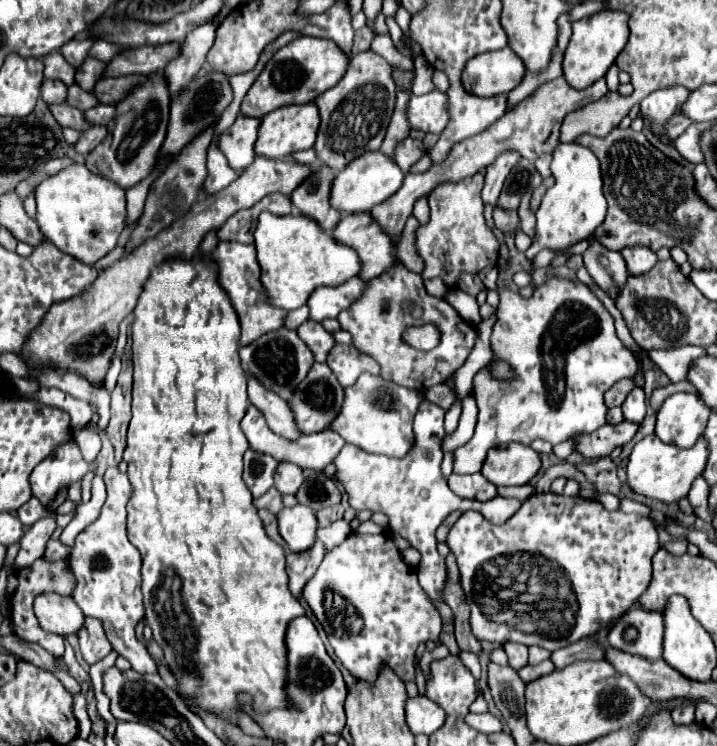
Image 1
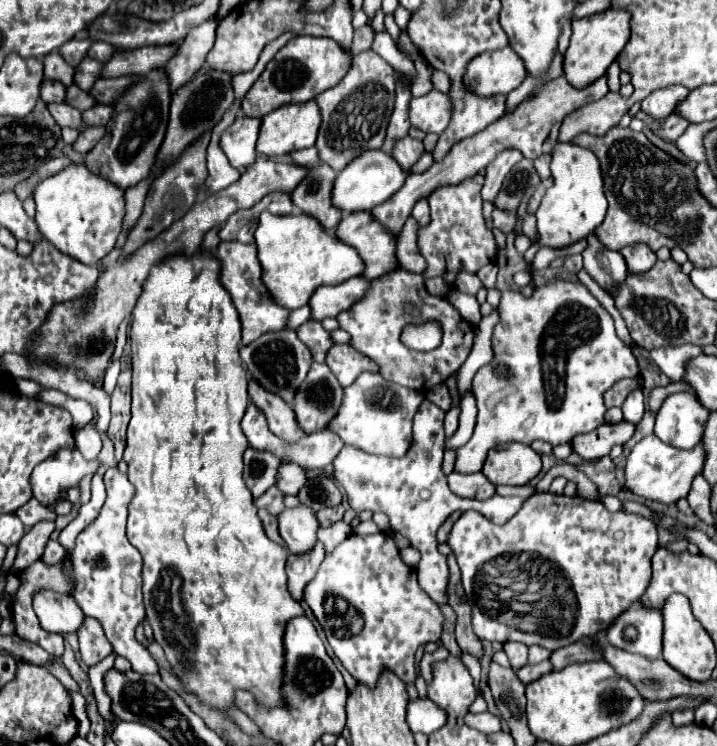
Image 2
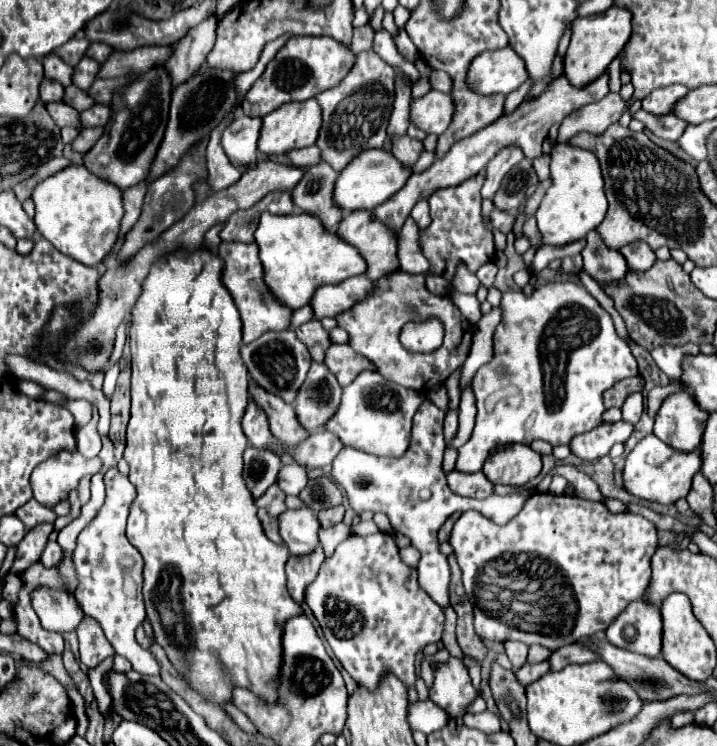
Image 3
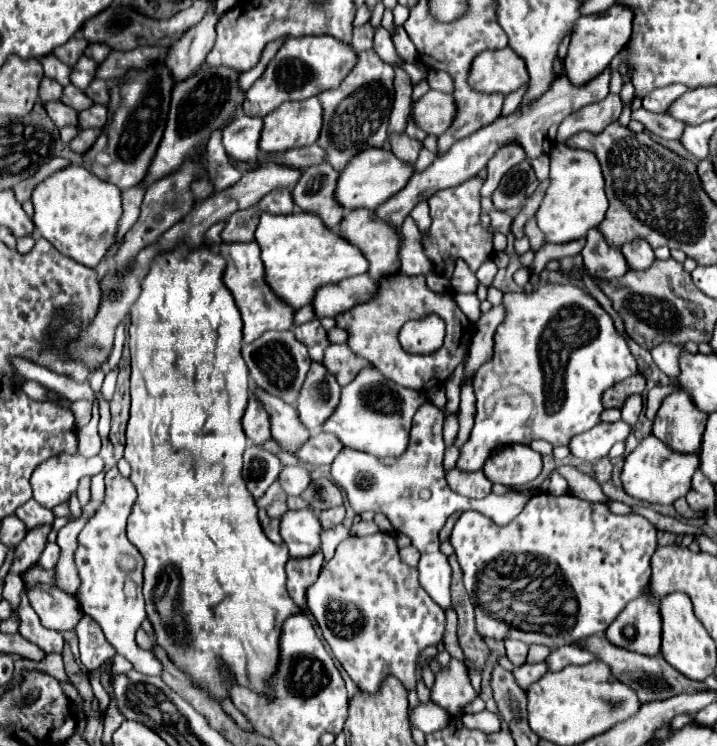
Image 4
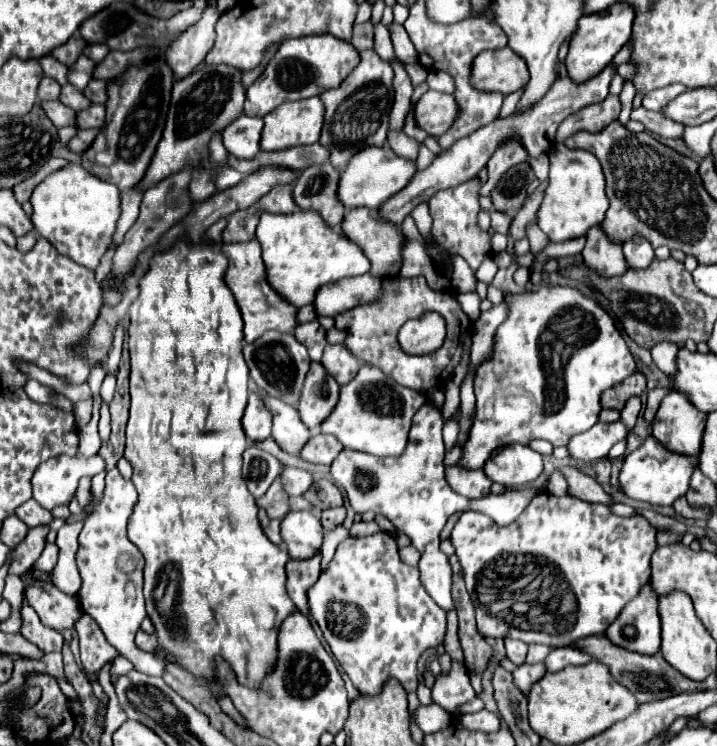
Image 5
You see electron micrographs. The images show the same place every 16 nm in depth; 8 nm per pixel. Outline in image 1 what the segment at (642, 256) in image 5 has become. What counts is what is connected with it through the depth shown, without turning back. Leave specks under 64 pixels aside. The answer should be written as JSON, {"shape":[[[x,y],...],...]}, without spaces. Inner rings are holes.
{"shape":[[[644,246],[622,248],[620,254],[624,256],[624,262],[626,262],[626,268],[628,268],[630,276],[640,276],[644,272],[650,272],[658,262],[656,254],[650,248],[644,248]]]}

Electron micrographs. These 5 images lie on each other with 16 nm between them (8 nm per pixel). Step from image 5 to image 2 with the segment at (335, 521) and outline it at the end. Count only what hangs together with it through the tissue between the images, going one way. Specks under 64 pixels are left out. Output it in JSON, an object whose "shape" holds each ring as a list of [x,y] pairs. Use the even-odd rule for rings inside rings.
{"shape":[[[334,506],[334,508],[322,508],[316,512],[320,526],[330,526],[336,520],[342,520],[344,516],[344,508],[342,506]]]}

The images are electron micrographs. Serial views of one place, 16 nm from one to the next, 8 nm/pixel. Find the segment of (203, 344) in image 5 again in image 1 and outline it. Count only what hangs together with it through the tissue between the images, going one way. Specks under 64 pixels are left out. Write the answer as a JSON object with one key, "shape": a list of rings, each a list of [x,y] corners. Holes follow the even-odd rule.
{"shape":[[[210,258],[192,260],[166,260],[162,266],[154,268],[144,284],[138,306],[134,310],[136,320],[132,324],[132,360],[134,360],[134,392],[132,392],[132,420],[128,428],[128,446],[124,450],[124,462],[128,464],[128,478],[132,484],[132,498],[128,502],[128,538],[142,554],[142,592],[146,624],[154,632],[154,640],[164,650],[164,660],[172,672],[176,672],[176,692],[180,696],[194,696],[196,706],[208,712],[224,714],[224,720],[236,722],[232,712],[240,712],[238,694],[252,696],[254,714],[264,714],[276,708],[292,708],[286,696],[288,680],[288,650],[284,648],[284,636],[292,618],[304,616],[306,608],[288,588],[288,574],[284,568],[284,550],[278,546],[264,530],[256,506],[252,504],[252,494],[242,480],[242,456],[248,450],[248,440],[240,430],[240,420],[248,408],[246,396],[246,372],[238,358],[238,336],[240,324],[238,316],[226,296],[226,292],[216,282],[216,266]]]}

